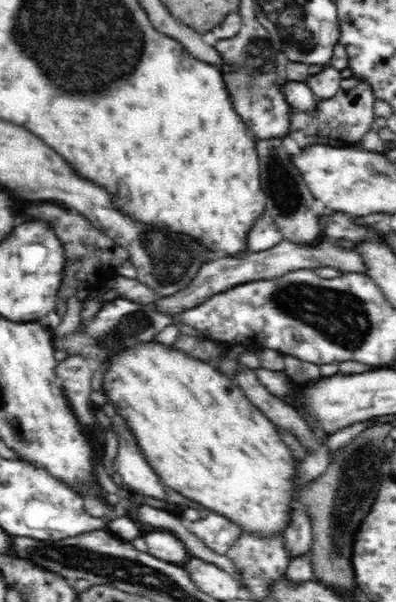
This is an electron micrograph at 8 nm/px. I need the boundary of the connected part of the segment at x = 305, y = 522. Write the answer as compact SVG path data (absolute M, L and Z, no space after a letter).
M298 505L291 511L291 521L285 530L285 544L291 558L310 552L313 543L312 524L307 508Z

